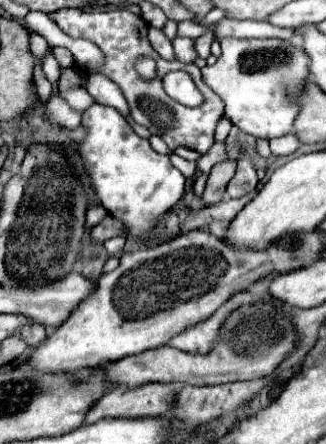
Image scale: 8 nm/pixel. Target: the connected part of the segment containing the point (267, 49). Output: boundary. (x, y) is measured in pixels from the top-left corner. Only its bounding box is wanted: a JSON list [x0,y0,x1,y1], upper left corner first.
[202,37,310,139]

